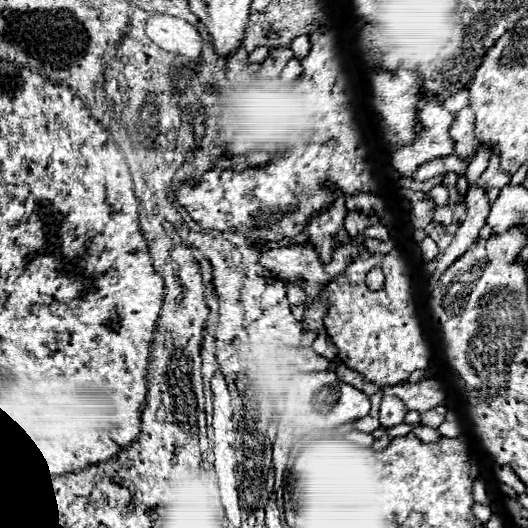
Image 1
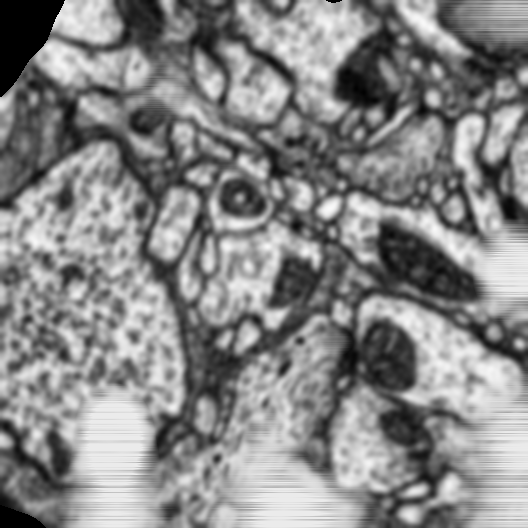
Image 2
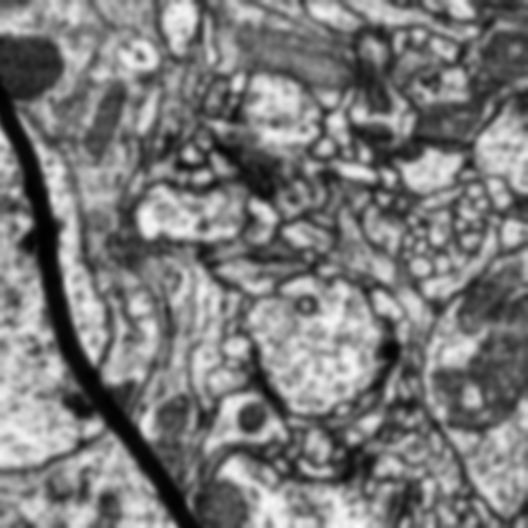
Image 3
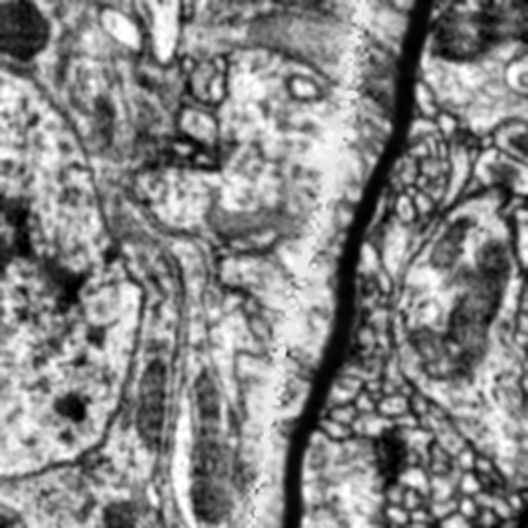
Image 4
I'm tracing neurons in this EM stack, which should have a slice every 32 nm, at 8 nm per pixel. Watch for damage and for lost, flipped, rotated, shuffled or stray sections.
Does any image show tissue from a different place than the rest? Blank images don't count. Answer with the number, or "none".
2

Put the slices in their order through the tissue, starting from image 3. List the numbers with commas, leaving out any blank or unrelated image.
3, 1, 4

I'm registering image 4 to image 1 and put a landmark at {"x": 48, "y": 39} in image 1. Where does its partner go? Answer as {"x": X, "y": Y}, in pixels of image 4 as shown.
{"x": 11, "y": 31}

